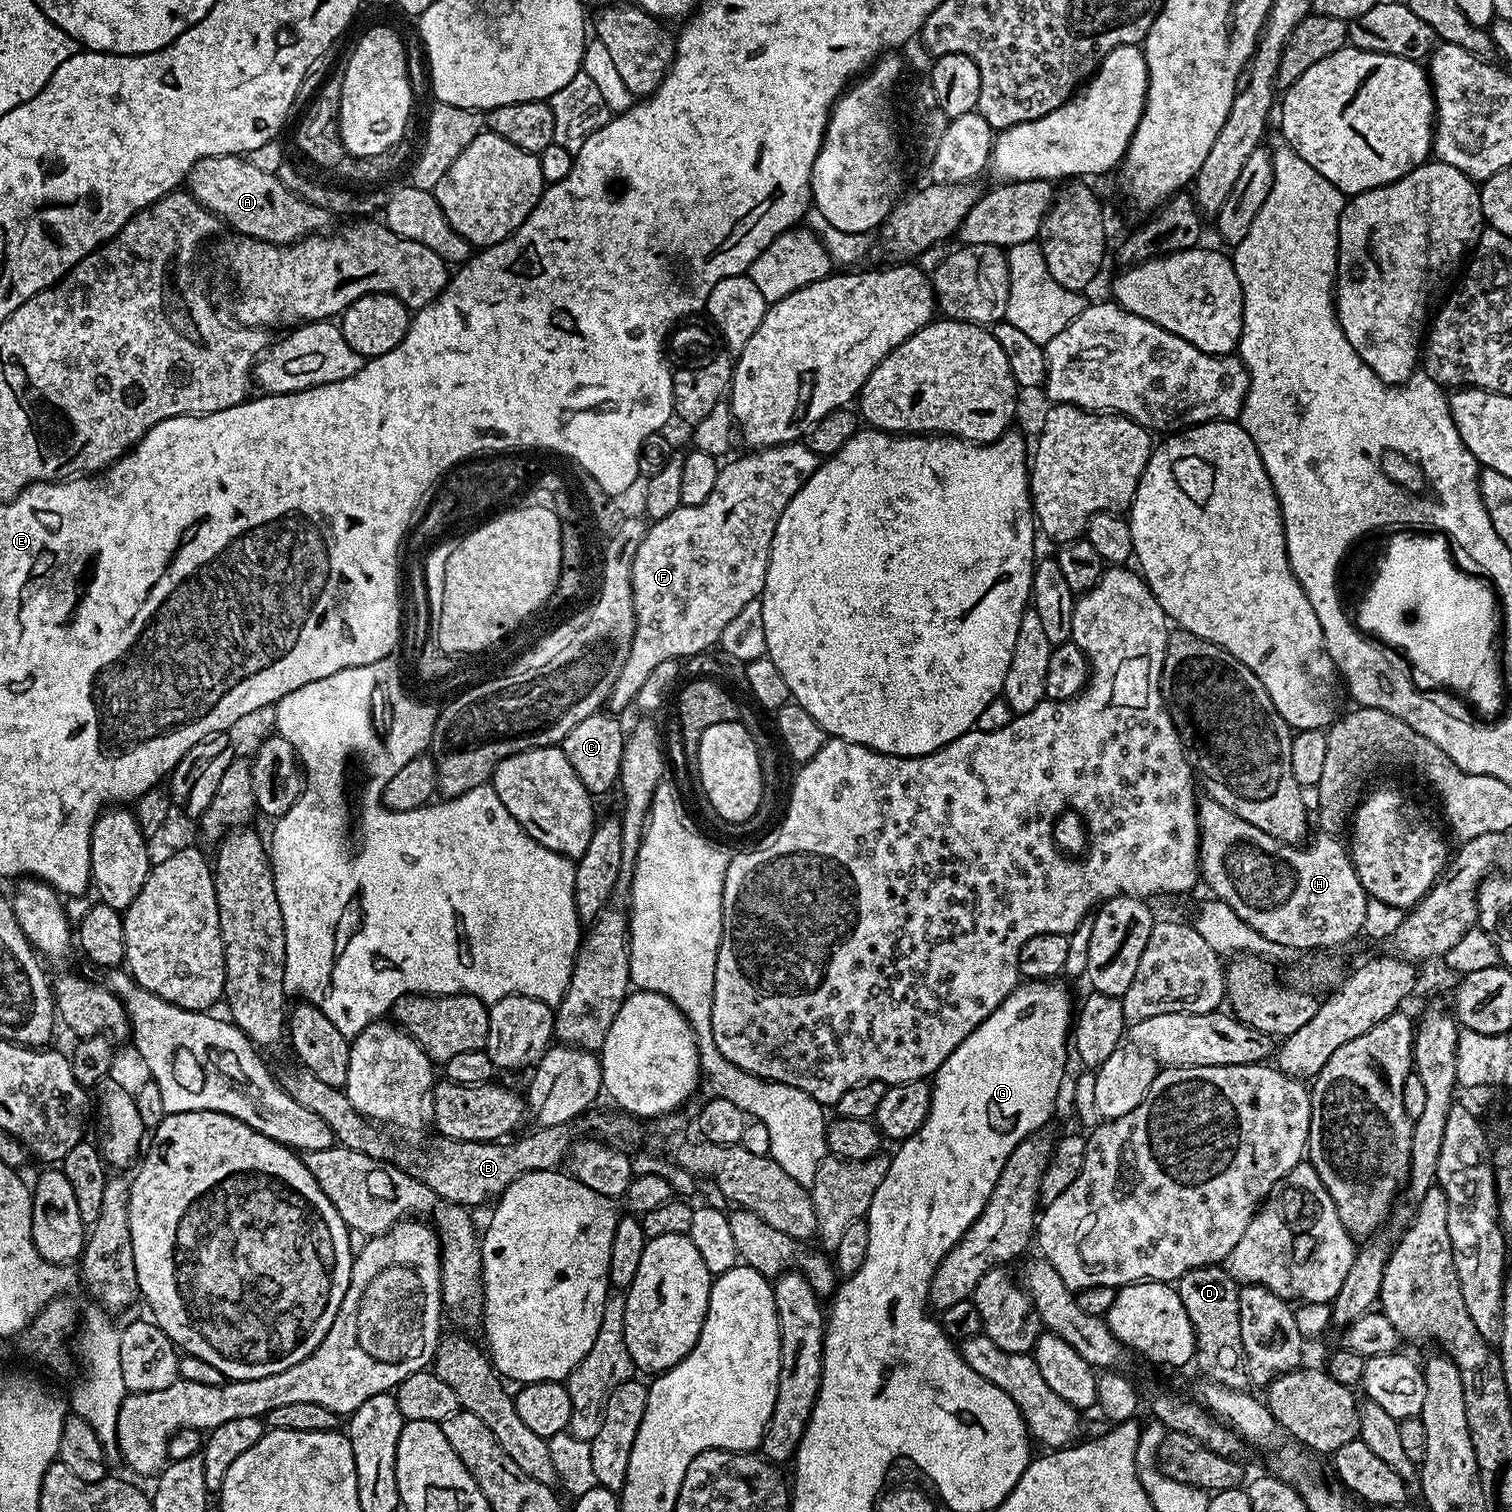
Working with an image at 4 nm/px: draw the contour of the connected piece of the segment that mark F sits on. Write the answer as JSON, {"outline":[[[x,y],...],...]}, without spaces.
{"outline":[[[797,442],[794,444],[779,444],[773,448],[762,448],[749,451],[748,456],[740,456],[737,460],[725,463],[718,474],[718,482],[714,482],[714,490],[698,506],[682,506],[674,510],[674,514],[666,514],[666,518],[651,521],[647,525],[642,542],[634,554],[634,566],[632,567],[632,593],[634,594],[634,610],[636,611],[636,629],[632,639],[632,649],[626,658],[626,664],[622,666],[622,674],[618,674],[618,680],[614,682],[612,693],[608,695],[606,704],[613,713],[620,714],[627,704],[631,705],[635,701],[638,690],[642,690],[642,682],[646,682],[646,677],[652,673],[657,666],[667,660],[683,661],[684,656],[696,656],[699,652],[704,652],[707,648],[715,649],[720,643],[722,630],[726,630],[726,625],[745,608],[749,602],[761,599],[764,595],[764,583],[766,582],[766,570],[768,569],[768,559],[772,553],[772,543],[774,542],[774,530],[778,526],[778,518],[782,518],[782,510],[790,506],[790,498],[802,490],[802,486],[821,466],[821,457],[814,454],[814,450],[808,448],[807,443]]]}

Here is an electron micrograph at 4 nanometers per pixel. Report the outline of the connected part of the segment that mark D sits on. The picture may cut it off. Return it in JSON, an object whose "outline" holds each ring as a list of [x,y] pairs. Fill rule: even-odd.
{"outline":[[[1219,1264],[1198,1266],[1175,1281],[1175,1290],[1190,1314],[1192,1329],[1196,1332],[1194,1364],[1213,1384],[1241,1390],[1249,1387],[1248,1363],[1242,1350],[1242,1322],[1238,1318],[1241,1285],[1230,1278],[1227,1267]]]}

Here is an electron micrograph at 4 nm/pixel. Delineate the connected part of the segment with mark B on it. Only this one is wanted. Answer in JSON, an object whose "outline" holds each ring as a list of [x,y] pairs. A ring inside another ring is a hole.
{"outline":[[[302,1066],[295,1067],[279,1073],[281,1086],[286,1094],[290,1094],[290,1098],[294,1098],[294,1102],[306,1106],[306,1110],[314,1110],[314,1114],[318,1114],[318,1118],[330,1126],[333,1141],[339,1147],[358,1150],[358,1154],[366,1154],[375,1160],[391,1162],[426,1187],[433,1188],[440,1199],[449,1200],[451,1204],[463,1204],[469,1210],[479,1204],[495,1201],[510,1186],[510,1182],[522,1174],[559,1169],[574,1143],[573,1125],[567,1123],[549,1128],[537,1127],[534,1132],[528,1132],[518,1140],[509,1142],[451,1140],[438,1134],[434,1140],[428,1140],[425,1144],[404,1144],[400,1148],[399,1142],[388,1133],[391,1131],[366,1119],[358,1114],[358,1110],[354,1110],[354,1106],[350,1106],[350,1098],[343,1088],[326,1086],[326,1082],[314,1078],[310,1070]]]}

